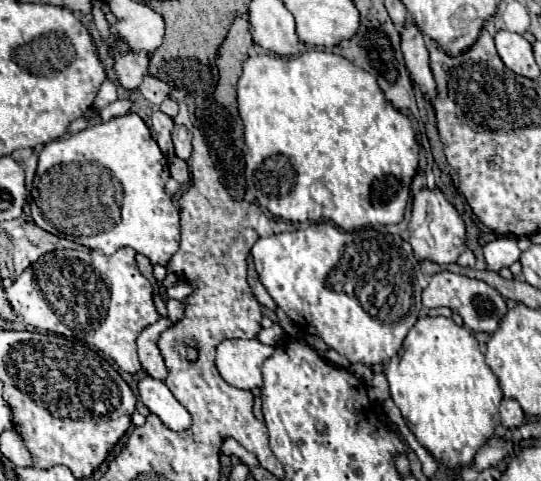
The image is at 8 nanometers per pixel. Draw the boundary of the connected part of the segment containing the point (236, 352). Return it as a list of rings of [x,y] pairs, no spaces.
[[[223,340],[217,346],[217,370],[223,380],[241,390],[253,390],[263,384],[261,364],[273,354],[273,346],[251,340]]]

